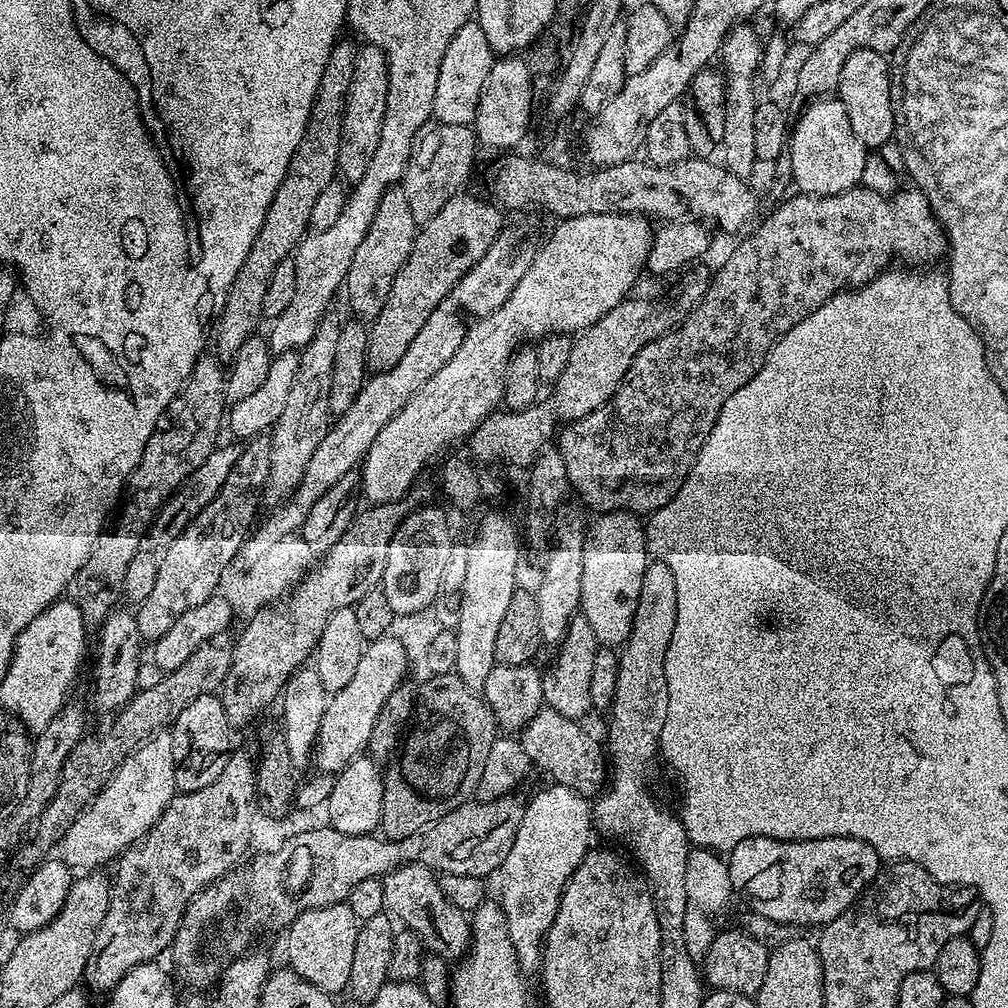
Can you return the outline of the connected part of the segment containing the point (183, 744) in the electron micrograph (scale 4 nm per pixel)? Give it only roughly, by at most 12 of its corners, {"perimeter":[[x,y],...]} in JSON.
{"perimeter":[[219,695],[172,724],[177,793],[210,786],[233,751]]}

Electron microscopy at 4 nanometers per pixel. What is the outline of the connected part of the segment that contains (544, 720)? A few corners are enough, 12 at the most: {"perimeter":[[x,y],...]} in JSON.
{"perimeter":[[541,708],[524,752],[553,784],[592,798],[606,756],[577,721]]}

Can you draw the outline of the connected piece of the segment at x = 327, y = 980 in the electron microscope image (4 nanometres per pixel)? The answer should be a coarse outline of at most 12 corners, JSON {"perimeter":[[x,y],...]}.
{"perimeter":[[347,902],[288,925],[292,971],[344,992],[358,921]]}

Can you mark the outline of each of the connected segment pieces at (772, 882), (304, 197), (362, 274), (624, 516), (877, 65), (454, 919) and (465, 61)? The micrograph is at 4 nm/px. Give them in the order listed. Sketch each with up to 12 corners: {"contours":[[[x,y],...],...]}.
{"contours":[[[751,836],[733,893],[779,924],[828,924],[880,872],[858,838]],[[337,39],[306,134],[218,313],[231,362],[337,179],[357,49]],[[386,190],[344,280],[351,315],[382,314],[418,225]],[[639,515],[587,525],[580,612],[597,645],[630,634],[650,563]],[[854,50],[838,98],[869,150],[898,128],[889,57]],[[403,864],[384,876],[385,909],[431,955],[456,962],[469,917],[437,873]],[[480,21],[450,38],[435,123],[471,125],[494,53]]]}

